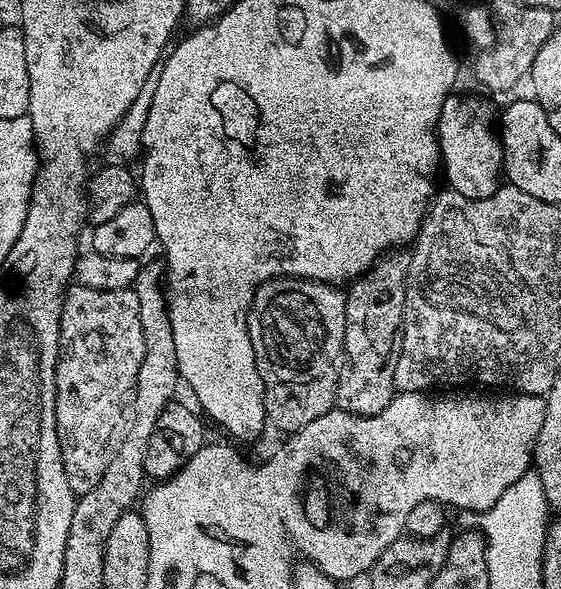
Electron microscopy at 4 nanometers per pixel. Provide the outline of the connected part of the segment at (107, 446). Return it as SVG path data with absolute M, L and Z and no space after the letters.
M71 284L68 285L67 293L63 295L63 307L59 321L59 363L55 365L55 427L59 433L59 447L65 468L65 480L69 480L69 488L77 496L85 492L93 492L93 488L97 488L101 476L105 476L105 468L109 468L113 456L117 456L117 448L121 448L121 440L127 431L129 411L132 409L135 397L137 372L141 368L145 356L144 333L141 330L141 317L138 312L141 298L139 294L135 295L134 292L135 290L131 288L126 290L98 290L97 288Z

